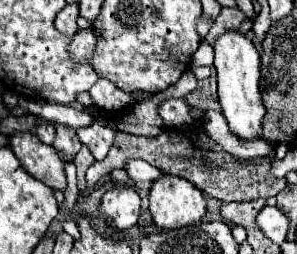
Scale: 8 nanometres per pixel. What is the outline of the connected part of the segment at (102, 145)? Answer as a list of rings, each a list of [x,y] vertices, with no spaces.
[[[93,121],[93,127],[81,127],[77,129],[77,137],[81,139],[81,143],[89,145],[91,153],[95,155],[97,161],[105,159],[111,145],[115,143],[115,135],[119,133],[119,129],[111,129],[101,125],[99,121]]]

